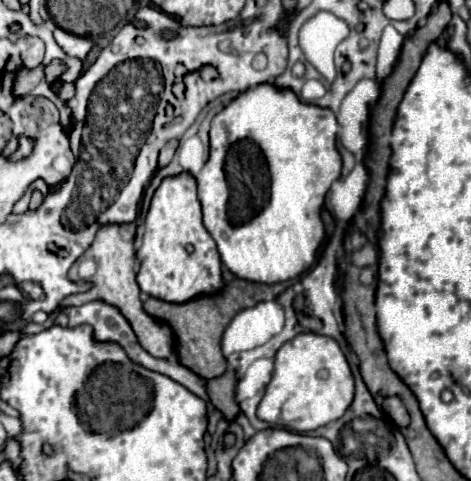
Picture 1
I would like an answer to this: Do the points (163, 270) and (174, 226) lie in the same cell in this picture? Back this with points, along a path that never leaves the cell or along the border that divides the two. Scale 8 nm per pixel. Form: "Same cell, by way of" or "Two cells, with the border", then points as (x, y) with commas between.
Same cell, by way of (166, 248)

